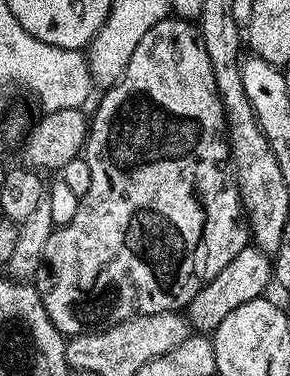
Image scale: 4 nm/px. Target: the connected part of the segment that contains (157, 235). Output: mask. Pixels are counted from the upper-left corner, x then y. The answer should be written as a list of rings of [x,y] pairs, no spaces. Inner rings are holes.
[[[165,19],[159,21],[146,35],[142,35],[142,43],[134,47],[134,55],[130,55],[130,63],[120,80],[103,94],[96,114],[91,114],[88,139],[84,142],[82,156],[90,167],[90,191],[80,198],[80,206],[70,219],[70,223],[53,229],[46,239],[43,262],[34,276],[36,290],[54,327],[65,335],[87,333],[101,327],[117,325],[138,317],[141,313],[171,313],[183,310],[198,295],[201,287],[208,284],[210,278],[218,275],[238,251],[249,244],[249,224],[245,216],[236,216],[236,193],[228,189],[228,181],[224,181],[224,139],[221,136],[221,118],[223,103],[217,96],[213,86],[210,56],[206,53],[199,28],[188,19]]]

